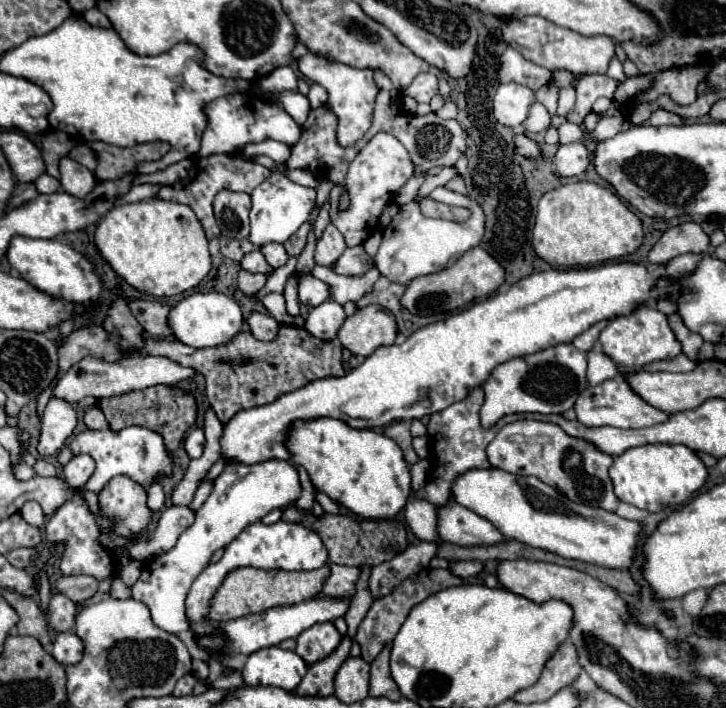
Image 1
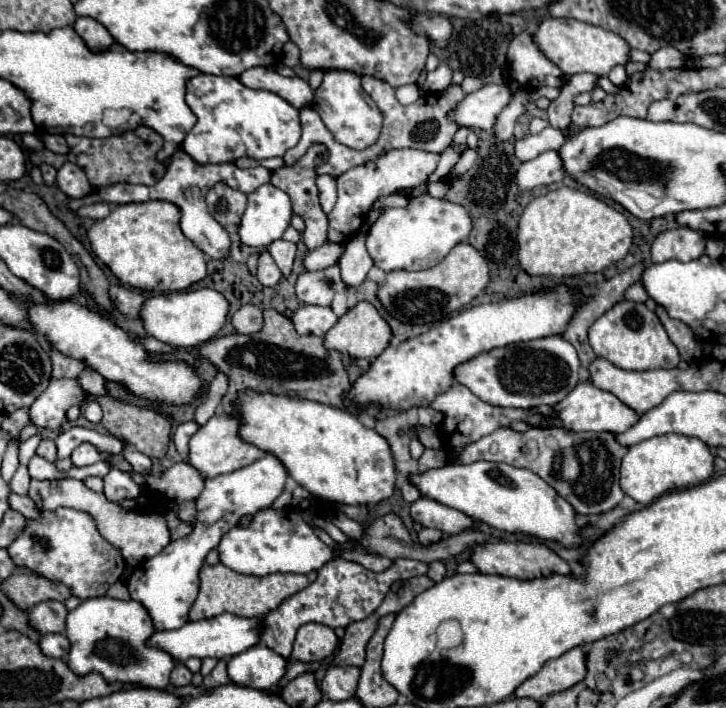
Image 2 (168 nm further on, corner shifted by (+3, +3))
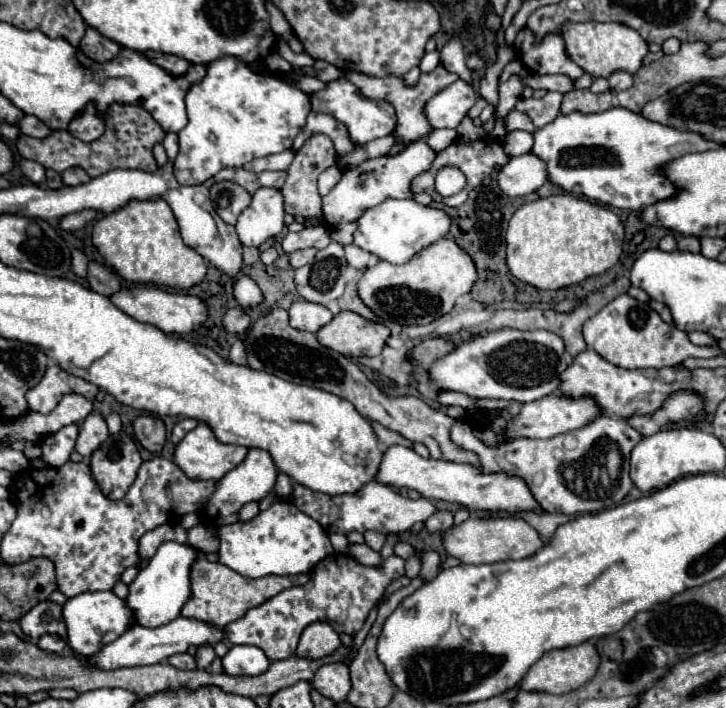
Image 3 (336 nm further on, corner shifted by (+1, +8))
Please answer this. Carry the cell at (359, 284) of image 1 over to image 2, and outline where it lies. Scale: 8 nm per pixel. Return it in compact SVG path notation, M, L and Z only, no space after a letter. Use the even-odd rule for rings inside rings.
M359 234L347 242L345 254L341 256L339 266L341 266L343 282L347 286L359 286L367 278L367 272L373 266L373 260L365 248L365 234Z

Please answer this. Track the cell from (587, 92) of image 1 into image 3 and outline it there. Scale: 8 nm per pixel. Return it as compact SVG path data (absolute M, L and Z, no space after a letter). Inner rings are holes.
M547 93L543 99L519 99L517 109L527 113L535 127L545 127L561 113L561 93Z

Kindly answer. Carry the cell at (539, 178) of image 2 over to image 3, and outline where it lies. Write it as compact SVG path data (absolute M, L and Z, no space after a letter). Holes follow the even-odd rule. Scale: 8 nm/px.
M533 153L511 157L499 173L499 189L509 197L521 197L537 191L547 181L545 161Z

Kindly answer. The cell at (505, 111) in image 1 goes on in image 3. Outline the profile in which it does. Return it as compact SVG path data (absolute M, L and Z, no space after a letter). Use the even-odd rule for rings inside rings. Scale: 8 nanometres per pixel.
M459 79L427 101L425 105L427 119L435 129L445 127L455 129L469 113L469 109L479 101L479 97L481 97L479 91L471 83Z

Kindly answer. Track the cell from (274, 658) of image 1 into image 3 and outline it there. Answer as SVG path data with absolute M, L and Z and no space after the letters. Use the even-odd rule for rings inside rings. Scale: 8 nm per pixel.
M233 645L223 657L223 669L227 675L261 675L269 665L269 657L265 657L255 645Z

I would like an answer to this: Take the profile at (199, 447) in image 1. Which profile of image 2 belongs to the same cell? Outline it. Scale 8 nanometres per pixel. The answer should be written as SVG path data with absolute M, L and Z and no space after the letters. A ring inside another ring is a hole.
M183 422L183 424L179 424L179 428L177 428L175 434L173 434L175 448L177 448L177 452L179 452L183 458L187 456L187 442L189 442L189 438L197 432L197 428L199 428L197 422Z

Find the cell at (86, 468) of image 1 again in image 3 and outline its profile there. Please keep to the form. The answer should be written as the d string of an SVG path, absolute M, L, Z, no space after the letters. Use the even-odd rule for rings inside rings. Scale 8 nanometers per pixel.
M91 413L89 417L85 417L85 421L79 427L79 437L77 437L75 451L81 453L85 459L89 459L101 447L101 443L107 437L109 437L109 433L107 433L105 419L97 413Z

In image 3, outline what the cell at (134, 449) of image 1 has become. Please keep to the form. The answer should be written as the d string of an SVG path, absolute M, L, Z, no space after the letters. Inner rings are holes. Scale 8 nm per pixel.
M67 425L63 429L59 429L53 435L47 435L41 441L41 449L43 449L43 461L49 467L61 467L65 461L69 461L69 455L73 451L73 439L79 435L79 427L77 425Z

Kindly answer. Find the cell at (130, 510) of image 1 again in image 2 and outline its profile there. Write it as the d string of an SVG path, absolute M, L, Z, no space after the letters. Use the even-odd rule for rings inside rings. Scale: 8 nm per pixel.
M109 468L109 472L103 476L105 482L105 498L109 502L121 502L123 498L137 498L141 494L141 488L135 484L131 472L123 472L119 468Z

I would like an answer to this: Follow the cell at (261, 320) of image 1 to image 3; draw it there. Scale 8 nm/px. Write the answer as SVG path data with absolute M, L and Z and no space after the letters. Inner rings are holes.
M233 307L233 309L229 309L229 311L225 313L223 325L225 325L225 329L227 329L229 333L241 335L241 333L245 333L247 327L251 325L251 317L249 317L249 313L247 313L245 309Z

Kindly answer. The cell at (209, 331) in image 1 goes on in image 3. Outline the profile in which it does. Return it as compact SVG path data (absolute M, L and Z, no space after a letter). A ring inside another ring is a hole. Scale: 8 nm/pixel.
M157 287L121 289L121 291L113 293L111 301L129 317L133 317L141 323L149 323L167 335L189 335L189 333L197 331L207 319L207 303L201 297L185 295L185 293L171 293L171 291L157 289Z

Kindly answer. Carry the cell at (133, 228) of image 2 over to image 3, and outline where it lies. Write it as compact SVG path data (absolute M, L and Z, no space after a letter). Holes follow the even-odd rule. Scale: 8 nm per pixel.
M129 201L121 209L101 217L93 227L93 245L105 263L129 283L153 283L171 289L189 289L203 281L205 259L189 249L181 235L175 215L167 201Z

